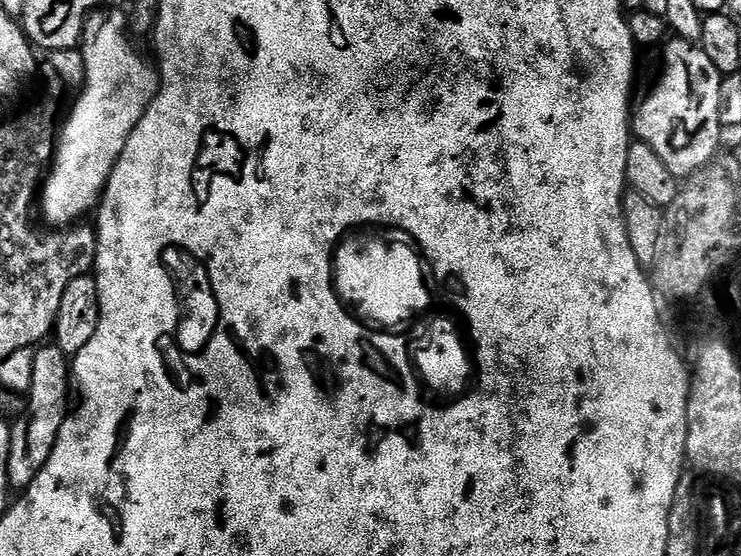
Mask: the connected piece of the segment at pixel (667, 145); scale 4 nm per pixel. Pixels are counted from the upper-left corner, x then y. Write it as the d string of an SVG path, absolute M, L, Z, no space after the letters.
M679 38L670 40L663 45L663 48L665 47L664 77L661 78L660 85L653 90L652 97L641 106L640 117L637 120L635 117L634 136L637 141L650 145L654 154L658 154L662 162L666 162L666 170L670 170L670 174L674 174L677 178L687 178L713 163L712 148L720 144L720 132L722 133L720 107L722 106L724 76L712 64L703 48L693 41Z

